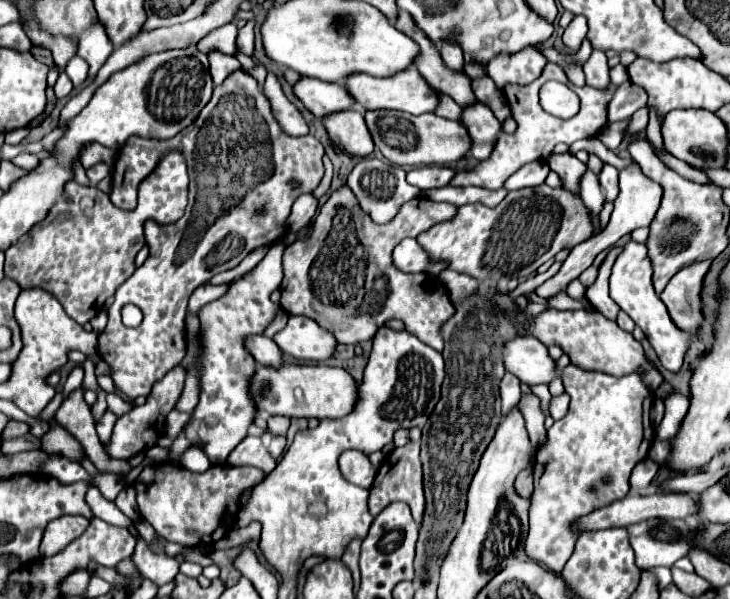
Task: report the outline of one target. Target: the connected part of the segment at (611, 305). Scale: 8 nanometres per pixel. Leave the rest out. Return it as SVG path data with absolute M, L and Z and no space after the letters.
M617 243L617 245L619 245L617 249L611 247L611 251L607 253L605 261L603 261L601 267L599 267L599 277L597 277L597 281L595 281L591 287L587 287L587 293L585 293L585 297L589 299L589 303L591 303L597 311L601 311L605 317L611 317L611 319L615 319L617 313L621 311L621 309L615 305L615 301L611 301L611 297L609 297L609 275L611 275L611 267L613 267L613 261L615 261L615 257L619 255L623 243Z

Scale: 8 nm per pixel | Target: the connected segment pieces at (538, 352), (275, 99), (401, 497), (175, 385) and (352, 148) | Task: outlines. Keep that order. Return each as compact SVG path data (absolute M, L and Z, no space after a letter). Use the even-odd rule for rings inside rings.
M529 335L507 341L507 353L503 359L505 369L527 385L551 383L557 375L555 361L549 357L547 347Z
M269 73L263 85L263 95L267 97L271 111L275 113L275 119L279 121L279 127L283 129L283 133L291 135L291 137L303 137L309 133L309 127L305 123L305 119L301 117L301 113L297 111L295 105L291 105L287 101L287 97L281 91L279 79L277 75Z
M407 443L399 449L393 449L381 463L377 477L373 481L373 487L369 489L369 511L373 515L379 515L387 505L403 501L411 507L413 519L417 525L423 521L423 509L425 509L425 495L423 495L423 473L421 473L421 461L419 461L419 443Z
M177 367L177 369L171 369L159 383L153 385L153 391L147 396L147 400L144 405L135 406L130 412L118 418L113 427L113 435L111 435L111 441L107 445L107 455L113 457L113 459L129 459L133 457L135 453L143 451L145 447L149 445L155 445L157 439L161 437L161 427L165 425L165 415L175 407L181 391L183 391L183 385L185 385L185 369L183 367ZM147 429L153 429L153 435L147 433Z
M345 109L323 117L323 125L331 141L353 157L367 157L373 151L373 141L359 109Z

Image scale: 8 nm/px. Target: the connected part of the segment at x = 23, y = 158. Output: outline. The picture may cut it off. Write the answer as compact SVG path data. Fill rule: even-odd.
M19 155L13 159L13 165L21 167L21 169L35 169L35 165L39 165L39 157L37 155Z

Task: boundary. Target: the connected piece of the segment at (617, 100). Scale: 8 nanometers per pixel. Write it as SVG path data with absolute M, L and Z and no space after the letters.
M625 81L617 87L613 101L609 103L609 121L621 121L631 117L637 109L647 105L647 93L643 87Z

